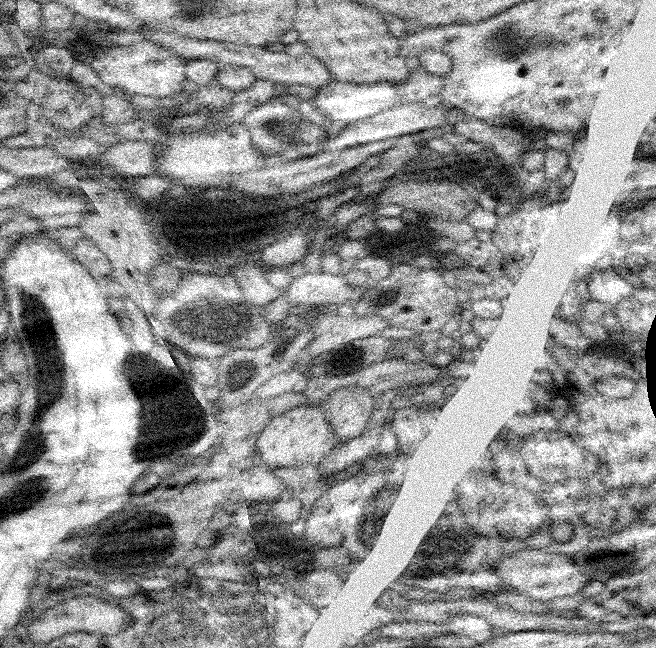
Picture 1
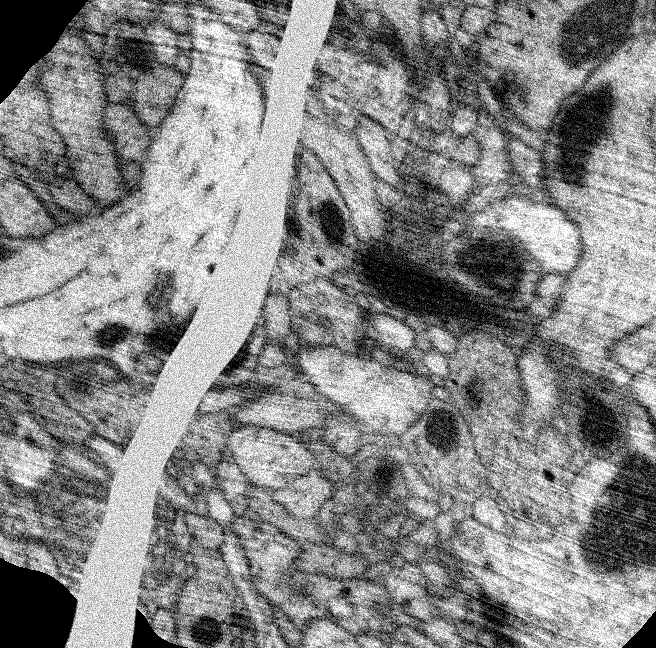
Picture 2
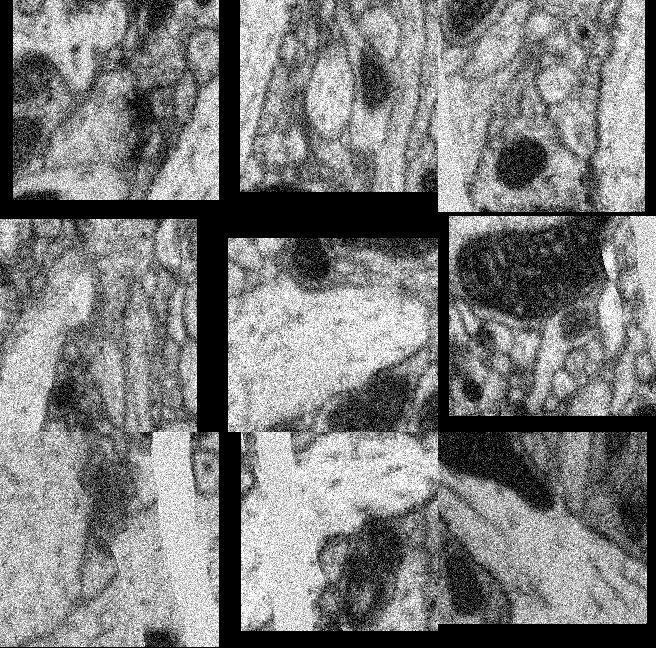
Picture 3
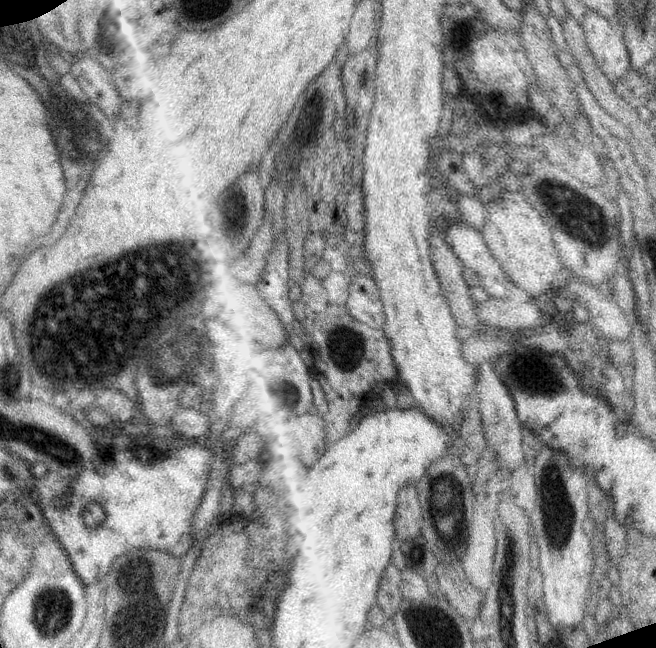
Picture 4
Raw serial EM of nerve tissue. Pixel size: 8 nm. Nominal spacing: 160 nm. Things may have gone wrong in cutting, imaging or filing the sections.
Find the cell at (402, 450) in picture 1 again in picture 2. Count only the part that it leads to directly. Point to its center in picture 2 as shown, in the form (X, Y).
(312, 560)

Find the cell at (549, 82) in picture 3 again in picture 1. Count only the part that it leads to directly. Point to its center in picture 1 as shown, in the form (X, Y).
(320, 289)

